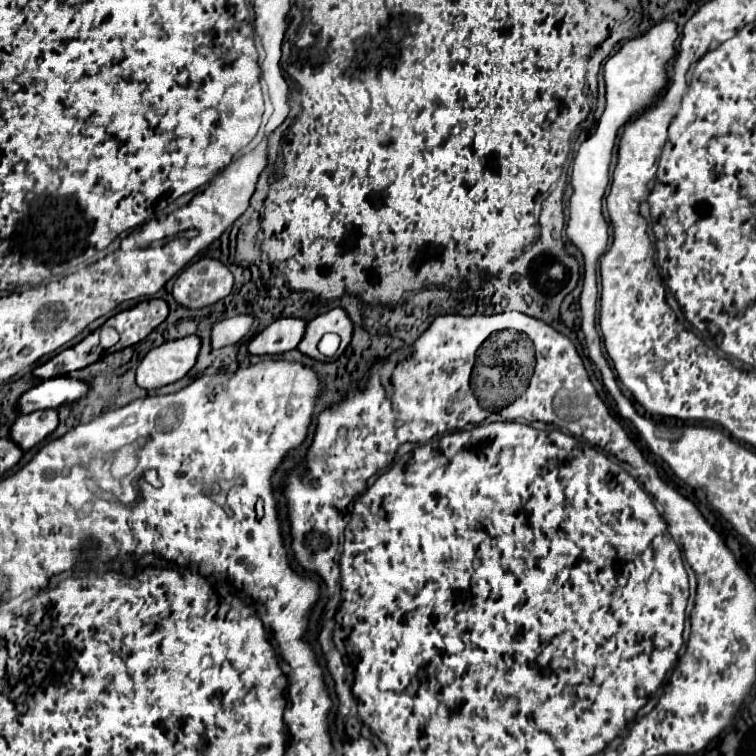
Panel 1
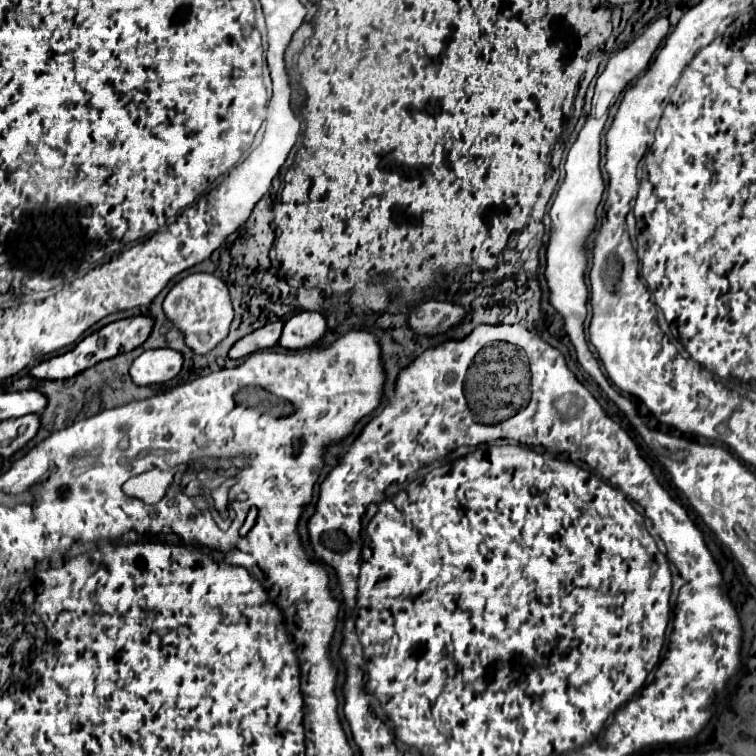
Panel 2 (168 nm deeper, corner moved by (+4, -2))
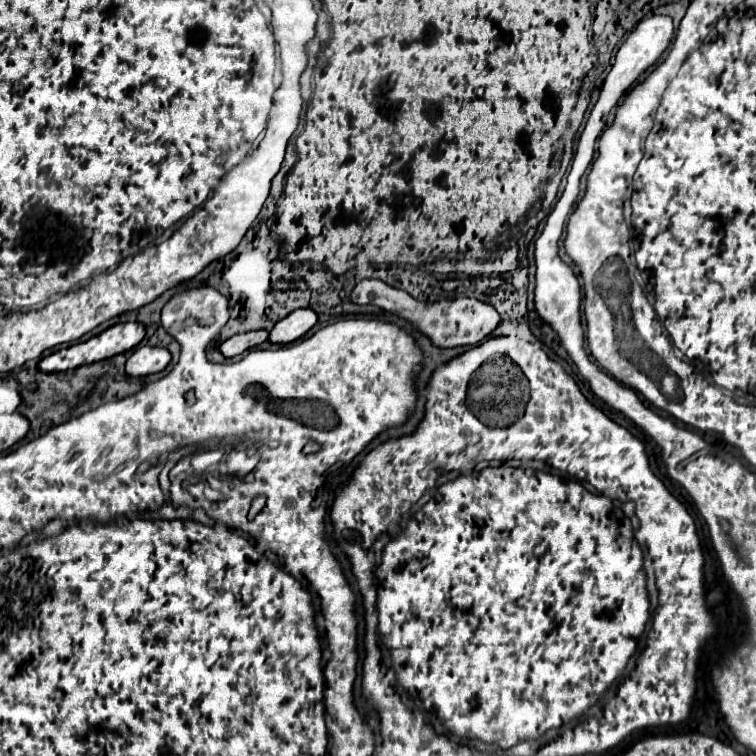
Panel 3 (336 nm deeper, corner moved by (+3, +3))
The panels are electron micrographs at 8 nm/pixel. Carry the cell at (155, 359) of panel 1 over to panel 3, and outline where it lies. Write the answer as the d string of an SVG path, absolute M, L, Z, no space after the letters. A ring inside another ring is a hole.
M143 345L131 353L131 357L125 363L125 371L133 377L143 377L143 375L163 371L169 365L169 361L171 361L171 355L167 349Z

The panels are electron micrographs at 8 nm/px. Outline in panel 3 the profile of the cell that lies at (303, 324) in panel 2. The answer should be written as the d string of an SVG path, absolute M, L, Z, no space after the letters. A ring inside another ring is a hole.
M297 309L275 323L275 327L269 331L267 341L277 345L289 345L301 339L315 323L317 323L317 315L313 309Z

